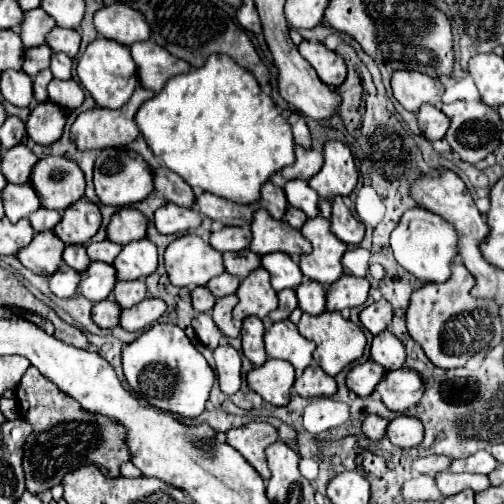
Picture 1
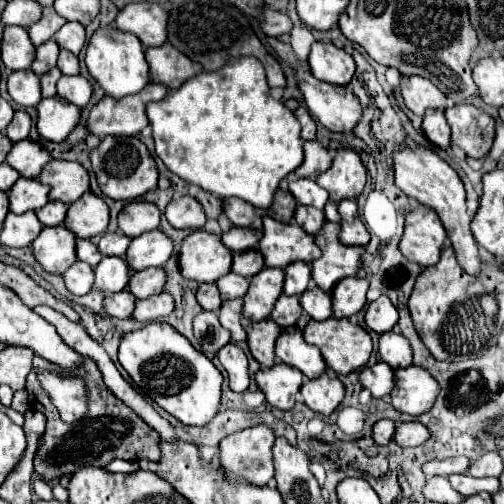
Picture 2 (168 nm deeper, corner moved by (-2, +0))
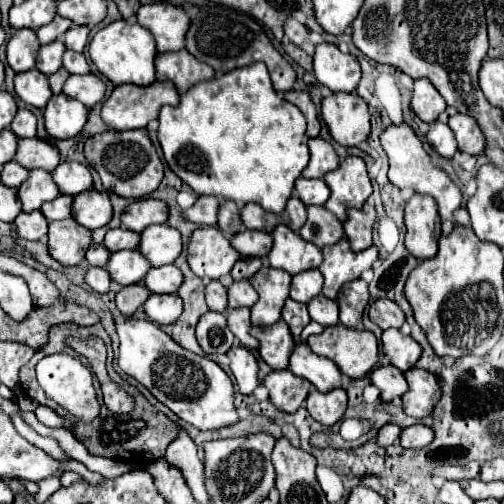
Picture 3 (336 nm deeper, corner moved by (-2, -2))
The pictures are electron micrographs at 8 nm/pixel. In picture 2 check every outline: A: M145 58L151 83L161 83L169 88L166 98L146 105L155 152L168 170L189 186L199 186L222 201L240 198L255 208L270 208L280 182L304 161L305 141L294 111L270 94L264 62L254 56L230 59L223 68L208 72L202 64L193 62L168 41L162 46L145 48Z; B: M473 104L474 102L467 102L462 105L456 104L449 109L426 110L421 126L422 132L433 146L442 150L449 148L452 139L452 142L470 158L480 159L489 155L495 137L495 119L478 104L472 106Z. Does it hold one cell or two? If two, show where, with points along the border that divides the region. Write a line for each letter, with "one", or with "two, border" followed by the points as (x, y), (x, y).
A: two, border (203, 71), (189, 77), (177, 88), (169, 91)
B: two, border (445, 109), (444, 117), (450, 128), (451, 138)

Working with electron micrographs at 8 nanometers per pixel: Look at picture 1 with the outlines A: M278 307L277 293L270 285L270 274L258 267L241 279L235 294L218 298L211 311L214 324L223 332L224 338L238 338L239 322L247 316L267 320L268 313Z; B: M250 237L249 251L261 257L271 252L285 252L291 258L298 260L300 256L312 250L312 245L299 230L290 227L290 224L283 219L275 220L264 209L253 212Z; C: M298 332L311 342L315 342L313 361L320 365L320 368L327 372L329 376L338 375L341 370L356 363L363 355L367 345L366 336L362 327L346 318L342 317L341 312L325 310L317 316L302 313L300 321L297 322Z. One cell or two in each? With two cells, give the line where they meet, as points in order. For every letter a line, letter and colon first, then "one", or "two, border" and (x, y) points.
A: two, border (235, 294), (237, 301), (231, 313), (232, 317), (238, 322)
B: one
C: one

